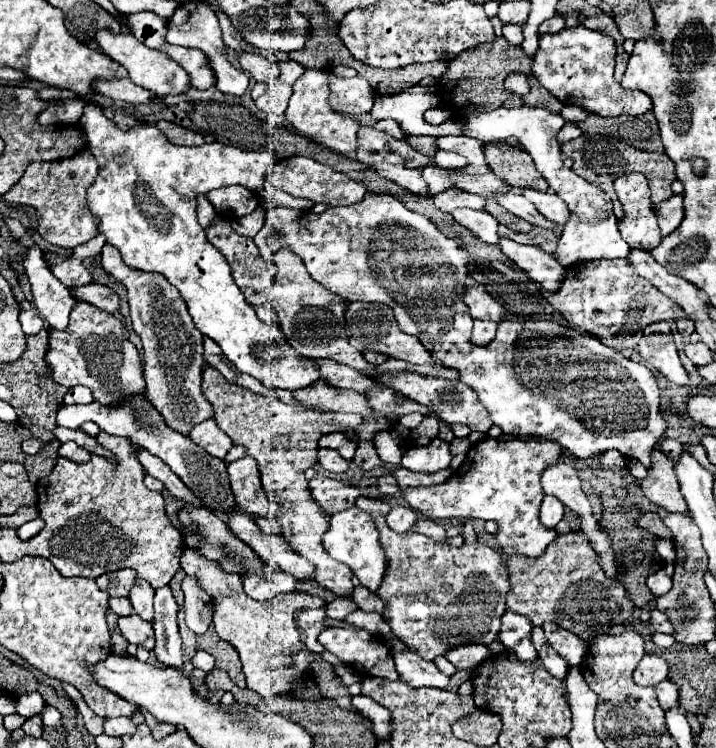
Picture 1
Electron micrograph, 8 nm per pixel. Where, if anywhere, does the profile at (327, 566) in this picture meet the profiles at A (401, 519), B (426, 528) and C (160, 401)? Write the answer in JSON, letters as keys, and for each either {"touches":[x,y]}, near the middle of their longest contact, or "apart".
{"A":"apart","B":"apart","C":{"touches":[205,394]}}

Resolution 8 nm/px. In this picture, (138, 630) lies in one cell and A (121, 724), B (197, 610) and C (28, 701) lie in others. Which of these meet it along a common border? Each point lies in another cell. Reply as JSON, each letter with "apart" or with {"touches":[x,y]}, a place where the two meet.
{"A":"apart","B":"apart","C":"apart"}

